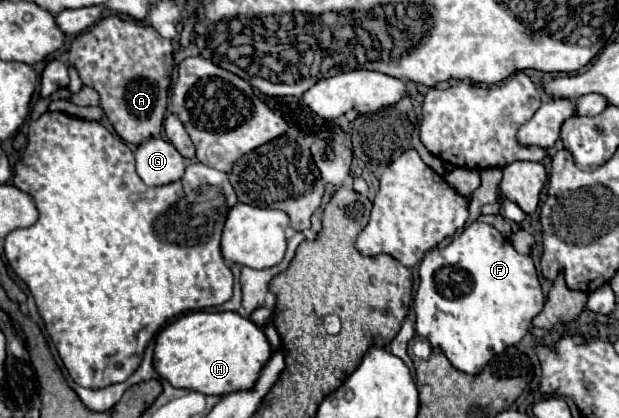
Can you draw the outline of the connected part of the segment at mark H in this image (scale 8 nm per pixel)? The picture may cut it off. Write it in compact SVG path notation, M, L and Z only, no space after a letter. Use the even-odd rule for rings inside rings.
M195 311L181 315L157 335L153 367L173 387L221 397L255 385L269 357L271 345L251 319L231 311Z

